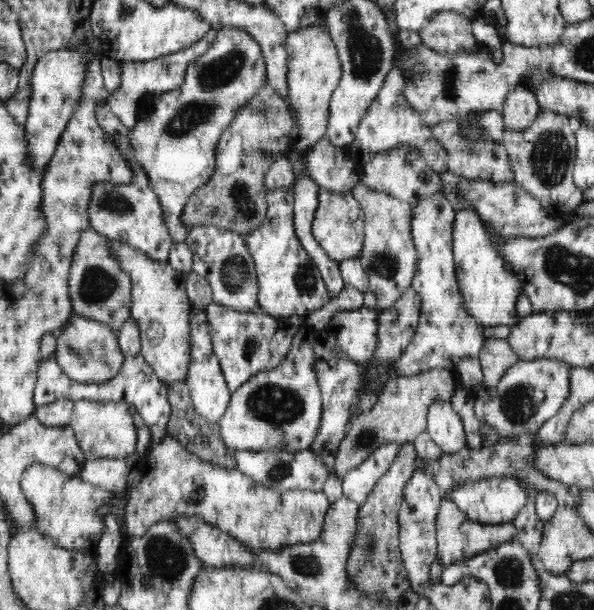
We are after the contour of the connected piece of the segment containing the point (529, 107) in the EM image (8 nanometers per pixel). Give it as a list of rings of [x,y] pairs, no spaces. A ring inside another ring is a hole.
[[[518,85],[508,93],[501,114],[507,129],[524,131],[534,123],[540,111],[534,91]]]

